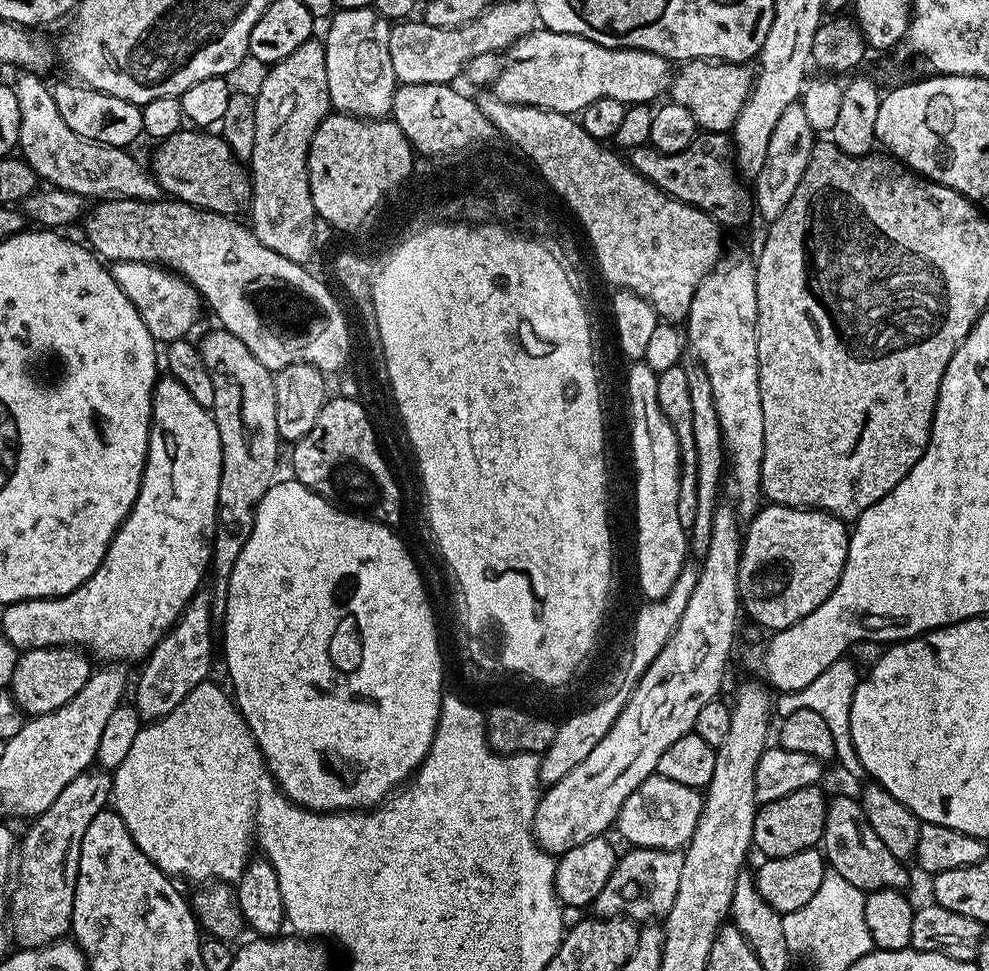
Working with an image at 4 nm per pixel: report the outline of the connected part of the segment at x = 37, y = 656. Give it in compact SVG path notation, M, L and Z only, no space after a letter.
M79 647L29 648L17 655L10 691L20 709L29 717L50 714L66 706L66 702L70 702L70 698L74 698L74 694L86 686L93 671L93 661Z

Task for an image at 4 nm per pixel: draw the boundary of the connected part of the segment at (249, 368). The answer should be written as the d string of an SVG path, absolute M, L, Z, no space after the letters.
M217 327L198 347L206 370L214 381L214 406L210 410L218 426L222 442L222 474L218 486L216 507L216 533L212 535L212 562L210 565L210 595L212 619L223 621L228 601L230 574L234 562L246 546L246 538L254 530L254 518L266 490L270 490L276 476L276 463L280 460L282 441L278 434L278 410L274 402L274 376L268 371L239 338L224 328Z

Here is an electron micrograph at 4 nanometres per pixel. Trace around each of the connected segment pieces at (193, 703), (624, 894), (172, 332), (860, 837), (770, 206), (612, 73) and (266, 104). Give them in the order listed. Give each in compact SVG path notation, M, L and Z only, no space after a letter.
M205 682L194 686L194 690L190 690L190 694L186 694L186 698L182 698L182 702L178 702L178 706L170 710L170 714L166 714L166 718L153 720L141 727L138 738L134 738L134 747L130 750L130 754L126 754L126 759L118 769L118 800L120 796L119 807L122 809L124 821L134 842L140 847L142 854L146 854L146 858L150 858L150 862L158 865L163 872L168 873L169 877L185 876L188 880L204 880L200 882L235 882L248 866L250 859L248 851L252 848L252 831L256 831L256 840L264 847L263 855L268 858L279 858L282 849L294 839L292 827L306 816L306 812L281 792L280 785L268 771L264 755L260 753L260 747L256 745L256 739L248 729L244 715L236 707L233 697L225 689L224 693L218 685L212 683Z
M633 848L621 855L614 866L614 874L610 874L606 886L602 886L602 894L598 894L594 905L595 915L600 918L623 916L633 922L656 922L668 915L670 906L674 906L674 898L678 898L678 881L682 878L684 853L667 848Z
M117 260L110 268L114 282L122 286L122 294L134 302L146 330L161 345L167 346L172 340L183 340L189 335L192 323L200 316L202 297L180 274L165 270L159 264L143 264L129 260Z
M833 795L829 799L822 851L827 867L842 874L846 882L858 886L858 890L862 890L865 894L883 888L907 889L909 865L894 858L894 854L886 850L878 834L874 834L870 822L866 822L866 814L855 795L836 797Z
M799 102L786 106L782 118L774 125L774 134L770 134L770 146L766 146L766 162L762 170L754 178L754 208L765 216L765 221L778 219L782 210L786 210L786 202L794 198L794 190L798 190L798 182L802 182L802 174L806 174L806 166L810 162L812 147L818 142L818 134L810 126L810 118L806 118L806 110Z
M537 30L528 36L516 41L506 52L506 63L504 69L498 74L498 78L494 83L494 95L502 102L510 102L511 104L525 104L526 106L534 106L535 108L549 108L555 112L567 112L569 114L579 114L584 111L586 106L590 106L590 102L598 102L598 98L618 98L618 102L623 104L646 104L655 101L655 96L664 96L668 91L668 85L672 78L673 69L670 62L665 56L659 56L653 52L643 52L637 48L607 48L598 42L590 42L581 36L574 34L562 34L561 32L549 32L547 30Z
M324 41L302 42L294 54L267 69L254 99L254 150L250 157L252 233L270 250L304 264L314 252L315 222L318 219L310 198L308 151L318 126L333 111L326 82Z

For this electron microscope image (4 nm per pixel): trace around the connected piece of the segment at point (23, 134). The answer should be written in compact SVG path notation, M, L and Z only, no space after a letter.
M24 72L14 81L16 101L20 111L20 143L19 151L23 159L27 160L30 167L35 170L41 181L47 182L53 188L72 191L74 194L87 198L119 198L121 200L158 200L161 199L162 189L156 177L147 167L144 168L128 153L127 147L115 148L109 144L99 144L93 140L82 138L82 134L74 134L62 114L58 114L58 106L52 97L52 88L44 85L39 75L35 72Z

